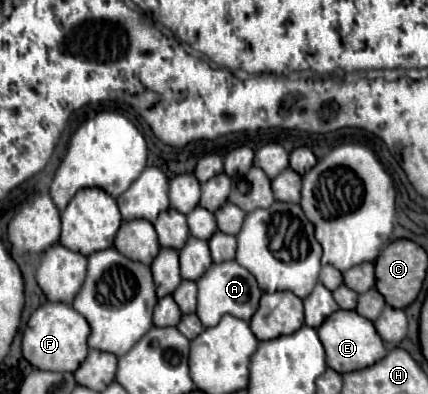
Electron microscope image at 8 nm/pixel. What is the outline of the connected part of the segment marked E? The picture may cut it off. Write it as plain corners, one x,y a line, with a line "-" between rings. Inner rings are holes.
337,310
337,312
333,312
333,316
329,316
329,320
325,320
325,324
321,324
321,328
317,328
317,332
321,336
321,342
325,344
327,366
333,368
339,374
369,368
387,354
385,344
383,344
381,336
377,334
373,322
359,316
355,310

